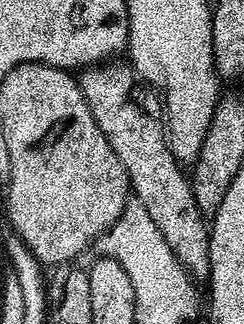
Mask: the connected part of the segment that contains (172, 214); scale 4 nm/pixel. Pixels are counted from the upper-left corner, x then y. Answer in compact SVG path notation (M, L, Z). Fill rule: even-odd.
M121 62L98 64L94 67L86 68L80 73L79 83L83 98L95 118L99 130L103 130L107 142L111 142L111 150L115 150L119 162L127 170L129 186L136 203L143 205L147 210L147 214L151 214L151 218L155 221L155 226L159 226L163 238L167 238L167 246L171 246L175 258L184 266L190 277L197 282L208 281L210 225L195 202L195 194L193 193L190 177L186 174L186 171L184 174L181 170L182 165L171 154L166 133L158 125L157 129L137 109L136 102L132 100L133 80L135 81L135 73L132 67L125 62L122 62L122 64L117 63Z

